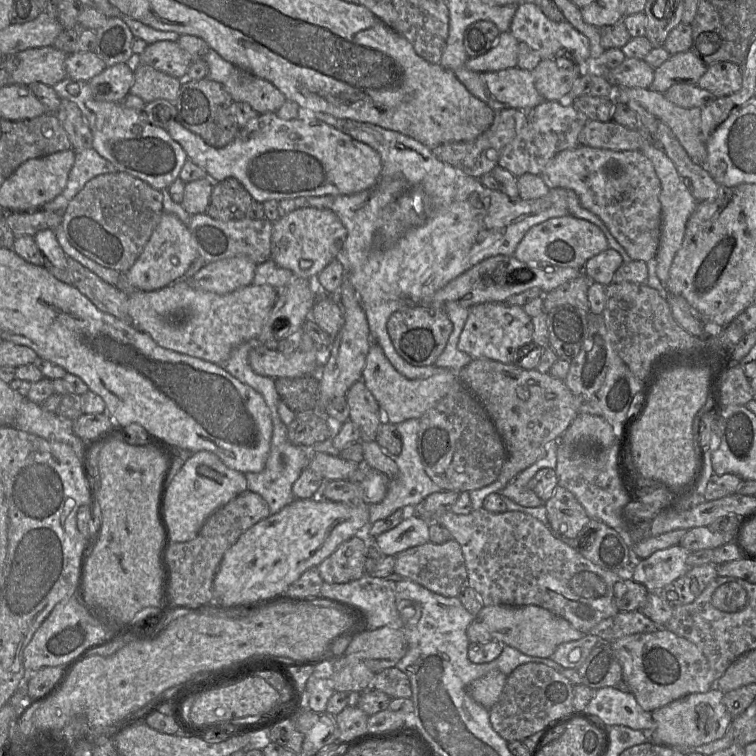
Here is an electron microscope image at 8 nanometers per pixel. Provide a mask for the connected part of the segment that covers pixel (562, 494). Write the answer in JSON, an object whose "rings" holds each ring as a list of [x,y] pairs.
{"rings":[[[559,485],[544,505],[552,529],[567,538],[576,538],[590,521],[575,496]]]}

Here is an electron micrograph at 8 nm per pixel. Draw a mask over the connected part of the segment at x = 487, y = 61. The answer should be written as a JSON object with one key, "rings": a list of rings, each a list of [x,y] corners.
{"rings":[[[510,31],[502,32],[497,43],[485,54],[468,58],[465,66],[474,72],[496,72],[517,66],[519,41]]]}

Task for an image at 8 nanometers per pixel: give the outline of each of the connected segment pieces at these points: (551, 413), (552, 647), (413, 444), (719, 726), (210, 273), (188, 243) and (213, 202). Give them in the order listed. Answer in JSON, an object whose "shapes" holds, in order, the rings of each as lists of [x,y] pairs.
{"shapes":[[[[473,359],[457,372],[460,382],[481,402],[501,436],[508,458],[501,472],[512,482],[517,475],[546,455],[546,444],[558,440],[578,415],[576,401],[564,380],[515,364]]],[[[535,605],[483,606],[476,619],[487,627],[493,640],[511,646],[525,655],[539,658],[550,658],[562,643],[579,640],[585,635],[564,618]]],[[[408,419],[396,425],[402,440],[402,451],[398,456],[394,457],[398,466],[398,474],[390,480],[385,497],[379,503],[369,505],[369,522],[371,524],[387,518],[398,509],[410,511],[430,494],[443,491],[427,475],[421,462],[417,448],[419,423],[419,419]]],[[[717,686],[703,693],[692,693],[651,712],[653,731],[648,732],[650,740],[664,746],[701,746],[725,736],[733,717],[723,702],[724,692]]],[[[244,256],[233,257],[205,264],[187,282],[195,289],[216,294],[231,293],[251,285],[257,264]]],[[[164,211],[141,255],[123,274],[136,290],[157,290],[183,279],[187,269],[198,256],[197,245],[188,226],[174,214]]],[[[234,178],[214,183],[206,213],[220,221],[241,220],[254,201],[245,187]]]]}

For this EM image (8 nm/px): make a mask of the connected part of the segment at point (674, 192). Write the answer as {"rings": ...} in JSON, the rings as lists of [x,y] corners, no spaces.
{"rings":[[[644,139],[644,143],[641,145],[639,151],[652,162],[661,184],[661,234],[655,258],[657,262],[657,276],[665,286],[674,257],[682,245],[686,224],[697,207],[698,201],[692,195],[686,181],[678,173],[672,160],[660,146],[654,144],[651,140]]]}

